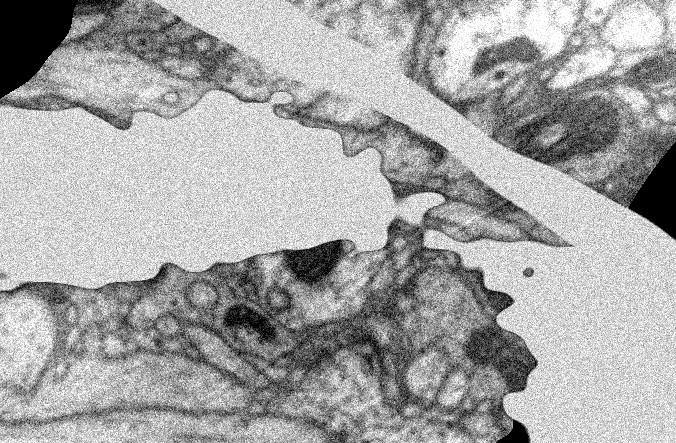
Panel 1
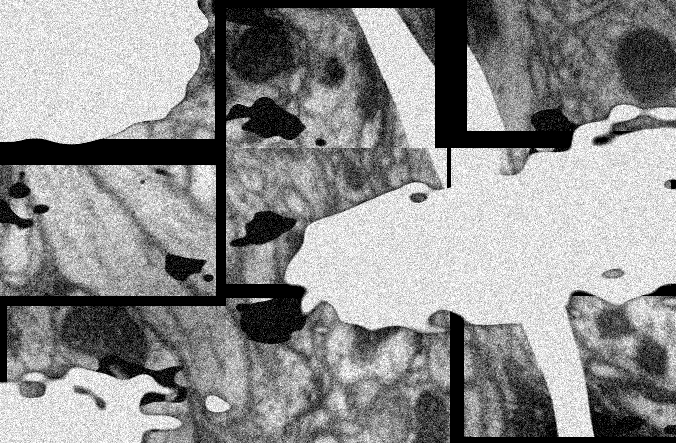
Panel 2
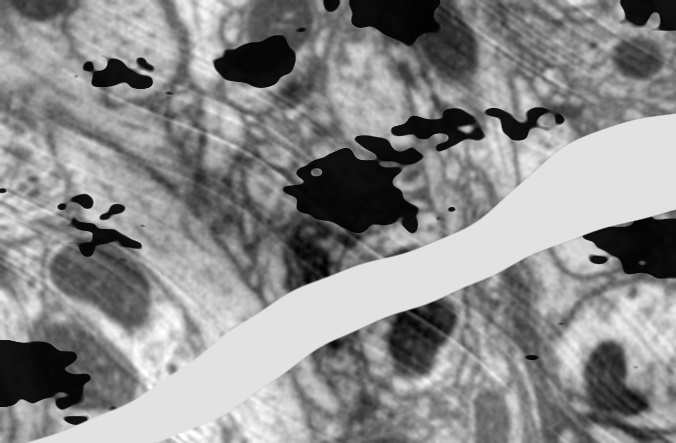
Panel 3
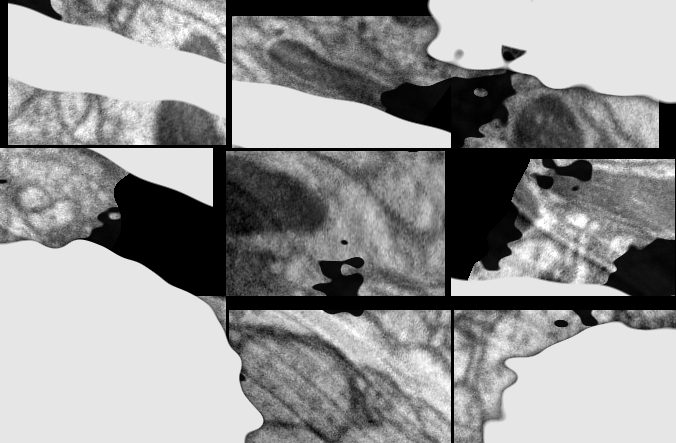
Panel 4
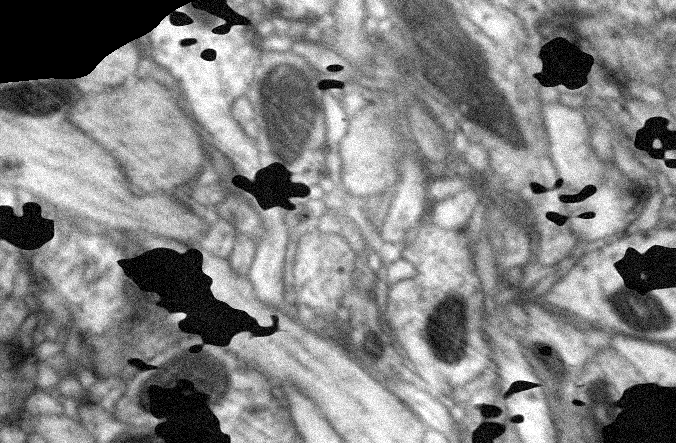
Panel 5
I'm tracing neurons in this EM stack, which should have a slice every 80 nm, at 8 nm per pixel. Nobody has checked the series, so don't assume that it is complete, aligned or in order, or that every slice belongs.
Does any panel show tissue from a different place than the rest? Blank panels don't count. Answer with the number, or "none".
none

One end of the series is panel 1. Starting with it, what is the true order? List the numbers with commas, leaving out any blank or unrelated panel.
1, 2, 3, 4, 5

